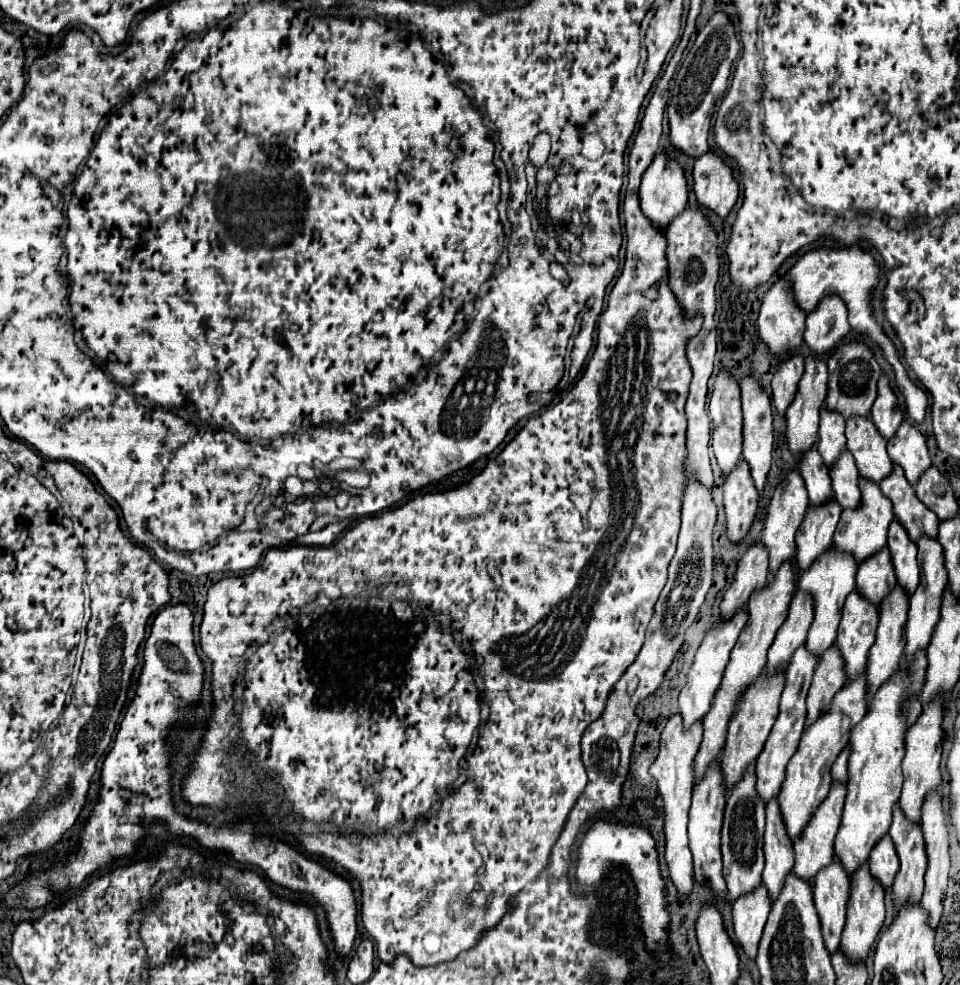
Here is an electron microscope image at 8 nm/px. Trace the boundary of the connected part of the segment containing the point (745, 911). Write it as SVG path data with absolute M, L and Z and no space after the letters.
M760 885L750 897L740 897L732 903L732 919L734 933L738 943L742 945L748 959L756 959L758 943L770 913L770 899L766 897L766 887Z

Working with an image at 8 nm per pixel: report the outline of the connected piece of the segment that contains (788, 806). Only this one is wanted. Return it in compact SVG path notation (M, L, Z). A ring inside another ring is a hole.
M862 675L862 677L858 677L858 681L852 681L850 685L842 687L836 693L836 697L830 705L830 711L826 715L822 715L814 725L804 729L804 735L798 743L798 753L794 753L794 757L790 759L790 765L786 769L786 781L778 795L786 833L792 841L796 841L802 835L804 827L810 823L812 815L816 813L816 809L822 805L822 801L830 793L830 787L832 787L830 765L834 763L838 753L848 745L852 725L860 723L866 715L864 695L866 695L866 679Z

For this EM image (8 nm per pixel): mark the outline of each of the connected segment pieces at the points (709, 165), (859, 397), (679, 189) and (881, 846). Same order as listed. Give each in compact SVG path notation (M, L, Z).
M706 153L696 159L692 179L698 205L724 219L738 199L738 181L732 169L714 153Z
M862 343L840 345L828 359L828 397L826 409L840 413L844 419L850 417L870 417L872 403L876 401L876 383L880 379L880 367L872 351Z
M664 153L656 155L652 165L646 169L642 175L642 185L640 185L640 207L646 219L660 231L666 231L668 225L686 209L688 203L688 187L684 179L684 171L678 163L668 161Z
M888 835L878 843L878 849L874 849L874 853L870 853L868 865L870 865L872 879L878 881L884 891L888 891L898 873L898 855L896 855L894 843L890 841Z

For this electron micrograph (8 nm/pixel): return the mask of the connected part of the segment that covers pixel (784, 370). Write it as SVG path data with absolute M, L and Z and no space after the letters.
M800 355L784 359L776 369L772 379L772 391L774 391L774 405L780 415L784 415L790 403L794 401L798 393L798 381L802 379L802 375L804 375L804 359Z

